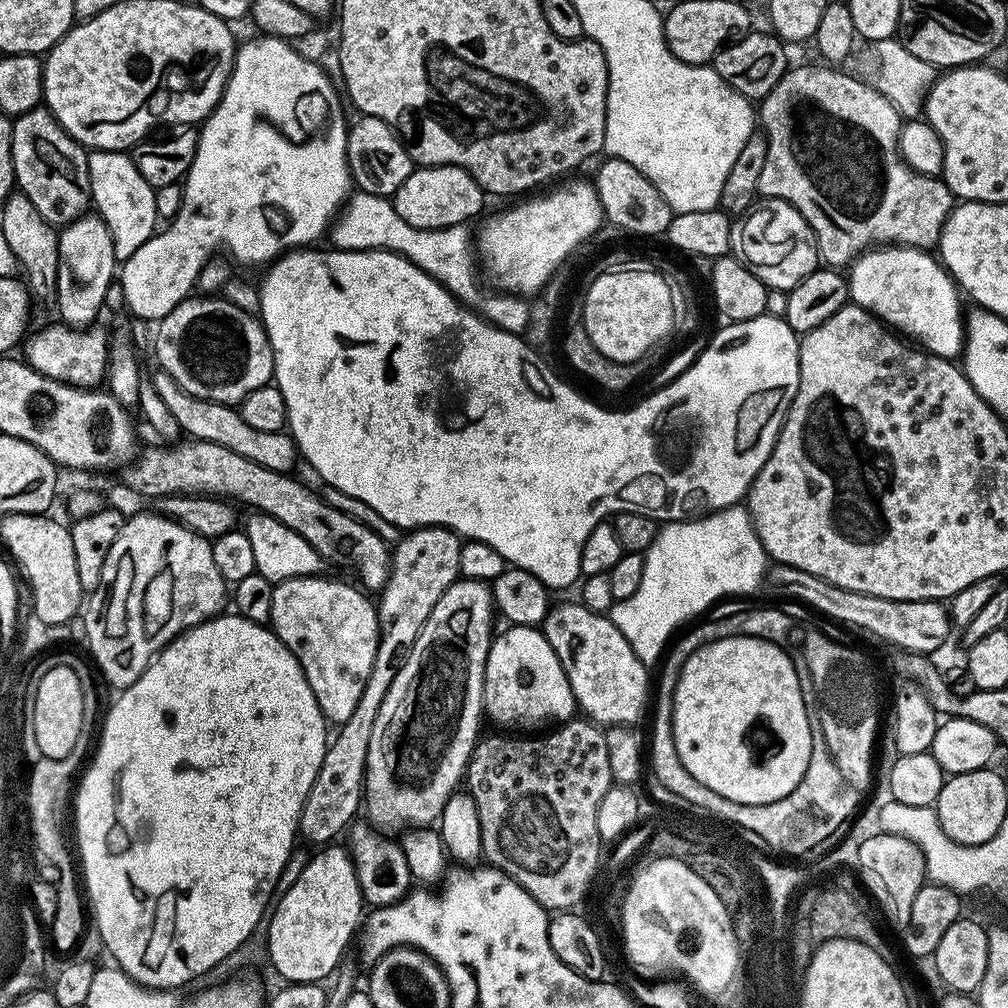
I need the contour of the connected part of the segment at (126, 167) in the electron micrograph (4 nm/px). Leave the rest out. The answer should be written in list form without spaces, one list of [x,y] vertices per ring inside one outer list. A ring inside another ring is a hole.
[[[93,149],[88,152],[87,174],[90,178],[89,199],[110,230],[117,263],[127,261],[138,246],[155,235],[160,219],[157,214],[156,191],[146,182],[129,153]]]

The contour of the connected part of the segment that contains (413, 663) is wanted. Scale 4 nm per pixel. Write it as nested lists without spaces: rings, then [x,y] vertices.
[[[461,578],[455,584],[449,586],[446,594],[442,598],[438,598],[438,602],[434,606],[430,618],[426,618],[422,630],[418,634],[418,638],[406,658],[406,662],[398,670],[398,678],[394,678],[394,682],[390,682],[390,690],[386,690],[386,698],[382,698],[382,706],[378,710],[378,718],[374,718],[374,734],[370,734],[370,750],[366,754],[362,804],[366,812],[368,808],[369,817],[367,816],[367,819],[373,825],[383,829],[385,833],[392,834],[390,832],[395,830],[396,824],[405,824],[403,827],[408,830],[435,825],[440,819],[446,802],[452,797],[452,793],[457,791],[459,784],[456,783],[459,780],[461,783],[465,779],[468,762],[472,758],[472,752],[476,749],[477,739],[481,735],[480,720],[482,721],[482,713],[484,711],[484,671],[486,670],[488,648],[492,645],[494,639],[492,612],[494,616],[492,590],[485,581],[465,580]]]

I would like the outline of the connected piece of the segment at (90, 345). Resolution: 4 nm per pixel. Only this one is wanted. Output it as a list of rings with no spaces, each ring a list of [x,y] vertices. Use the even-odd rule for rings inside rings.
[[[63,322],[48,324],[27,337],[23,345],[23,359],[38,374],[75,388],[96,388],[108,371],[108,347],[110,336],[100,326],[69,328]],[[33,334],[33,336],[32,336]],[[32,336],[32,337],[31,337]]]

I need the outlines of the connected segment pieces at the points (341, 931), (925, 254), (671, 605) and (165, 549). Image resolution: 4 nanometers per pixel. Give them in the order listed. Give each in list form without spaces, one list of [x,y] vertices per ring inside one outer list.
[[[321,847],[317,851],[320,853],[317,856],[313,855],[302,870],[302,874],[298,874],[298,882],[294,882],[294,886],[290,886],[290,890],[286,890],[286,894],[279,896],[271,909],[272,917],[266,924],[268,960],[272,963],[273,970],[281,976],[281,981],[290,984],[324,982],[328,975],[331,977],[341,967],[341,965],[339,966],[340,959],[343,958],[348,943],[351,940],[353,943],[354,937],[361,927],[362,917],[366,912],[364,896],[360,893],[351,856],[343,847],[336,847]]]
[[[876,246],[857,255],[848,270],[846,279],[851,303],[868,309],[897,333],[913,336],[908,338],[934,356],[952,360],[963,353],[966,324],[962,312],[960,316],[962,296],[943,263],[931,251]]]
[[[733,506],[722,512],[697,516],[694,520],[668,522],[661,527],[654,542],[644,553],[642,583],[638,590],[634,590],[630,598],[615,601],[610,609],[610,618],[614,626],[618,626],[622,638],[630,642],[634,654],[644,663],[645,668],[652,670],[660,658],[662,660],[670,641],[677,635],[676,628],[683,629],[689,622],[695,621],[699,612],[706,611],[715,600],[723,596],[744,596],[754,591],[759,584],[765,583],[769,567],[769,554],[754,530],[752,515],[747,507]]]
[[[152,510],[140,512],[137,516],[129,515],[118,534],[118,542],[114,542],[110,554],[106,554],[102,582],[98,582],[98,590],[87,597],[82,612],[88,648],[92,651],[94,664],[96,659],[98,672],[100,667],[99,675],[104,675],[116,690],[129,688],[144,673],[152,658],[175,636],[181,636],[188,628],[198,626],[223,609],[220,607],[224,604],[224,588],[226,582],[218,566],[214,566],[212,545],[203,536]]]

